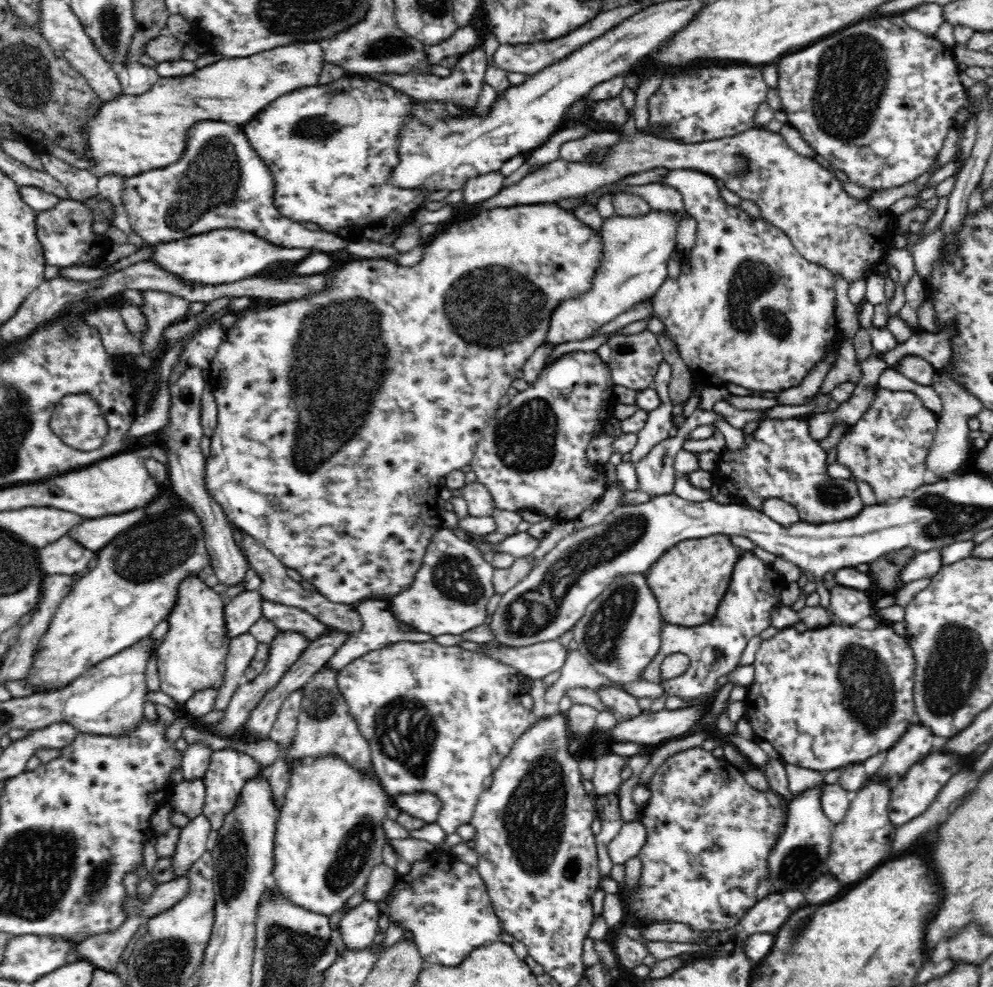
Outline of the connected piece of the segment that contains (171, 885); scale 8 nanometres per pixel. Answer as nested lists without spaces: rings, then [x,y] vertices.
[[[187,877],[172,879],[170,882],[157,884],[146,899],[138,898],[138,894],[126,894],[120,904],[120,909],[126,918],[137,915],[148,920],[161,912],[166,912],[166,909],[172,908],[184,898],[185,894],[188,894]]]

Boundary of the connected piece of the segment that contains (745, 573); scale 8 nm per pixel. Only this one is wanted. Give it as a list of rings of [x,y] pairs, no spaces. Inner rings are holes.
[[[744,551],[734,565],[728,590],[710,622],[693,627],[668,622],[662,624],[658,654],[642,672],[641,679],[658,682],[668,696],[676,696],[686,702],[715,696],[726,677],[737,669],[748,640],[771,626],[771,610],[782,604],[779,596],[786,584],[772,567],[752,555],[751,551]],[[676,653],[688,656],[690,668],[682,676],[662,680],[660,664],[666,656]]]

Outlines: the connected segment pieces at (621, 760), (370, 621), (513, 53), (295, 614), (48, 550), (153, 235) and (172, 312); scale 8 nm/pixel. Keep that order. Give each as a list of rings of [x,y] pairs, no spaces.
[[[611,752],[595,761],[595,771],[591,778],[594,785],[592,795],[597,798],[615,793],[623,783],[620,772],[629,762],[629,758]]]
[[[364,599],[355,602],[357,611],[361,614],[363,627],[354,634],[349,635],[346,642],[340,647],[340,650],[330,658],[330,662],[327,663],[328,667],[332,667],[338,671],[343,670],[350,662],[362,658],[369,652],[384,648],[385,646],[396,644],[402,640],[408,642],[430,642],[434,641],[435,636],[431,634],[414,631],[414,632],[402,632],[396,625],[396,618],[393,612],[390,610],[389,601],[386,599]]]
[[[630,3],[626,6],[619,6],[612,10],[605,10],[597,14],[593,19],[590,19],[586,24],[575,28],[572,32],[565,34],[563,37],[554,38],[554,40],[540,40],[532,43],[518,44],[500,44],[493,54],[493,63],[496,67],[502,68],[507,72],[522,72],[527,76],[536,74],[544,68],[548,68],[549,64],[557,63],[559,60],[566,58],[575,50],[582,48],[595,38],[600,38],[605,32],[620,24],[623,20],[630,18],[636,12],[644,9],[646,6],[642,3]]]
[[[263,601],[263,616],[272,621],[280,631],[298,633],[304,635],[309,643],[313,643],[320,637],[327,635],[331,629],[316,617],[290,606],[276,604],[272,601]]]
[[[62,536],[36,549],[41,569],[48,575],[72,575],[86,570],[96,552],[76,542],[71,536]]]
[[[200,121],[187,132],[187,147],[182,158],[176,164],[126,179],[121,202],[132,230],[150,246],[184,240],[211,230],[237,228],[288,248],[314,248],[322,252],[346,248],[346,242],[340,236],[326,230],[308,230],[302,224],[284,217],[274,207],[274,194],[274,175],[254,150],[243,130],[228,126],[226,122]]]
[[[139,290],[142,298],[141,312],[149,324],[149,329],[142,337],[142,352],[133,355],[134,363],[140,369],[148,371],[153,367],[152,353],[158,348],[162,332],[177,318],[185,316],[189,302],[184,297],[175,297],[167,292],[158,290]]]

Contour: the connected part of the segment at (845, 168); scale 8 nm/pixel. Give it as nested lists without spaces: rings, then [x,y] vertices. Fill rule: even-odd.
[[[900,15],[874,16],[868,18],[866,22],[862,20],[862,24],[850,25],[850,28],[846,28],[846,30],[834,34],[832,38],[826,38],[810,48],[805,47],[804,50],[784,55],[776,62],[776,65],[778,69],[777,88],[781,97],[781,108],[787,114],[787,122],[795,126],[802,134],[802,138],[816,150],[817,154],[824,156],[844,179],[875,189],[875,191],[903,186],[924,174],[937,160],[937,155],[943,147],[950,129],[958,126],[957,119],[964,116],[966,89],[960,83],[958,62],[952,55],[951,44],[941,44],[933,36],[914,30],[902,20]]]

